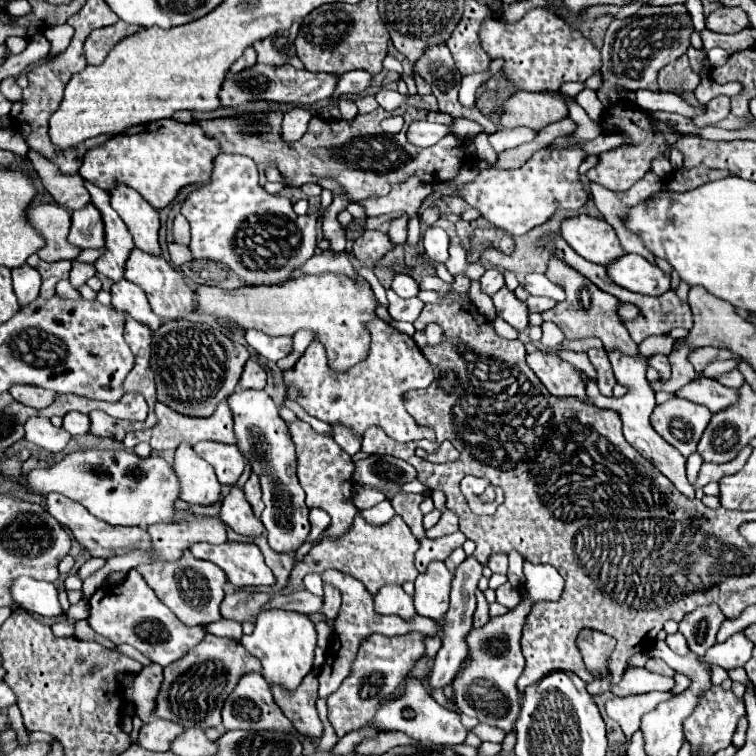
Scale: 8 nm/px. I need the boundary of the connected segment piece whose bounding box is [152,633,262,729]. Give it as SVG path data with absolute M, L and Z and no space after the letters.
M208 633L202 643L198 643L186 657L164 667L164 681L160 685L160 693L156 697L154 713L160 719L170 719L186 727L218 727L220 711L226 697L232 693L236 683L244 673L262 671L262 665L256 657L252 657L238 641L224 639Z

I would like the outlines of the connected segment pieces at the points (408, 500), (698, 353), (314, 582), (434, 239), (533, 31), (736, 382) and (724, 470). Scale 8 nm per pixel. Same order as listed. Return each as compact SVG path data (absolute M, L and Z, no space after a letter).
M400 491L400 493L396 493L394 497L392 497L392 507L396 509L396 513L398 515L402 515L402 519L408 523L408 527L412 529L412 535L416 537L416 539L424 539L426 537L426 529L424 529L424 525L422 525L422 511L418 509L418 505L426 499L428 495L424 495L424 493L420 493L420 495L408 495L408 493L404 493L404 491Z
M700 347L700 349L694 349L690 355L688 355L688 361L694 365L694 369L698 373L702 373L702 369L712 363L712 361L722 361L722 359L734 359L734 355L728 351L728 349L714 349L714 347Z
M306 575L304 577L304 587L308 589L308 591L312 591L314 595L324 595L324 583L322 583L322 579L320 579L320 575Z
M428 227L424 231L424 237L422 237L422 243L424 243L424 249L426 249L426 255L436 261L436 263L446 263L448 261L448 247L450 247L450 239L448 239L448 233L440 227Z
M532 9L514 25L506 25L498 19L486 19L480 29L480 41L492 59L504 57L504 75L522 91L558 91L564 81L586 81L600 71L600 51L582 37L578 29L572 29L546 9Z
M734 369L734 371L730 371L730 373L722 375L722 377L718 377L718 381L720 381L722 385L728 385L728 387L736 387L736 389L738 389L738 387L744 383L744 377L740 375L738 369Z
M746 445L738 457L734 461L728 461L728 463L722 463L722 465L716 465L716 463L704 463L702 469L700 469L700 475L698 475L698 481L696 481L696 487L704 487L706 483L710 481L720 481L724 475L732 475L732 473L738 473L744 463L748 461L752 453L752 445Z

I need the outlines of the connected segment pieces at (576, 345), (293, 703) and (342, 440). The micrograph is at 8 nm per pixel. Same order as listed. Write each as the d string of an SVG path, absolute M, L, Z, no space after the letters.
M564 339L562 341L562 347L566 347L566 349L570 349L570 351L580 351L580 353L586 353L588 349L592 349L592 347L596 347L596 349L600 349L602 347L602 343L600 343L600 339L580 339L580 341L568 341L568 339Z
M314 671L302 679L302 685L298 685L294 693L282 693L278 685L272 685L272 695L300 735L310 739L318 739L322 735L322 721L316 709L318 677Z
M332 425L334 427L334 441L340 445L342 451L346 451L348 455L354 455L356 451L360 451L360 439L354 437L354 433L350 433L348 429L344 427L338 427L338 425Z

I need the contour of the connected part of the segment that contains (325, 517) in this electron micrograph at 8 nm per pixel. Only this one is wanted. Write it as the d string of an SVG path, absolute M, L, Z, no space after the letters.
M312 507L310 509L310 539L318 537L328 525L330 525L330 515L324 511L324 509L318 509L318 507Z

